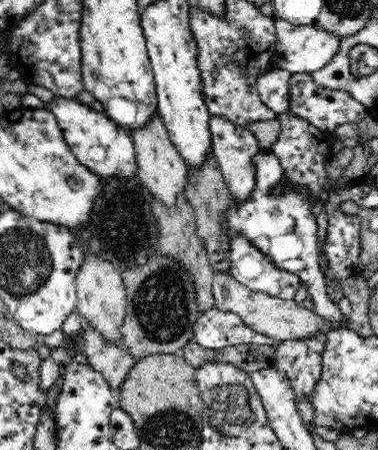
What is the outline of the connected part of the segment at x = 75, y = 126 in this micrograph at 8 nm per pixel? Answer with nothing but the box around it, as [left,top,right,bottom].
[47,96,137,177]

